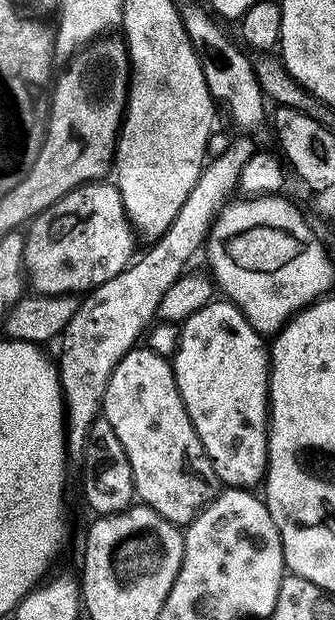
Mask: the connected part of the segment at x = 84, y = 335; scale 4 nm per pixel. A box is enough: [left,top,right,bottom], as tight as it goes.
[57,134,257,457]

